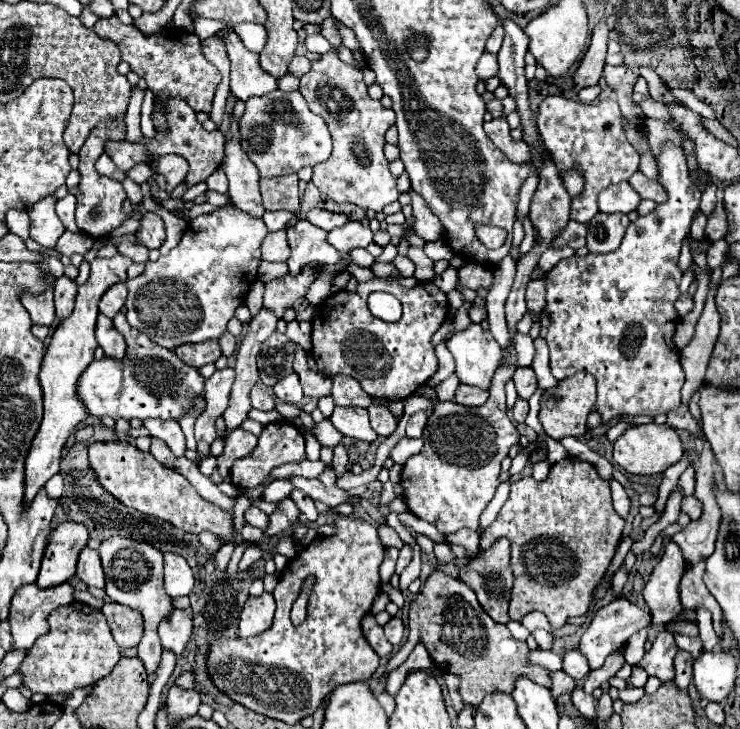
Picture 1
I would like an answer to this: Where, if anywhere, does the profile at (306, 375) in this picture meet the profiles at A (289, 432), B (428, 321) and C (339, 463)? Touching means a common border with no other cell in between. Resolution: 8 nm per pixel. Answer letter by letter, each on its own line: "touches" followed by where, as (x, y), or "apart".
A: apart
B: touches (324, 375)
C: apart

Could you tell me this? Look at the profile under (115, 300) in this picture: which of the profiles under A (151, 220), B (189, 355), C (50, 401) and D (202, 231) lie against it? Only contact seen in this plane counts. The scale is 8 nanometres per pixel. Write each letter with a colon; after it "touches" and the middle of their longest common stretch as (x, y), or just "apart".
A: apart
B: apart
C: touches (106, 290)
D: touches (127, 294)

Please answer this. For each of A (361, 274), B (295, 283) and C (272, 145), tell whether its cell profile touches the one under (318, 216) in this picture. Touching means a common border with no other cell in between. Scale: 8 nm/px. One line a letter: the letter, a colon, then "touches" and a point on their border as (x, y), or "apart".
A: apart
B: apart
C: apart

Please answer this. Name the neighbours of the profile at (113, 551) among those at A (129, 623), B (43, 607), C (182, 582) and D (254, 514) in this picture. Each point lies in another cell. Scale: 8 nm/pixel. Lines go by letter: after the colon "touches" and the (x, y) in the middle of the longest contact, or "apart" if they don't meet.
A: touches (138, 612)
B: apart
C: touches (163, 577)
D: apart

